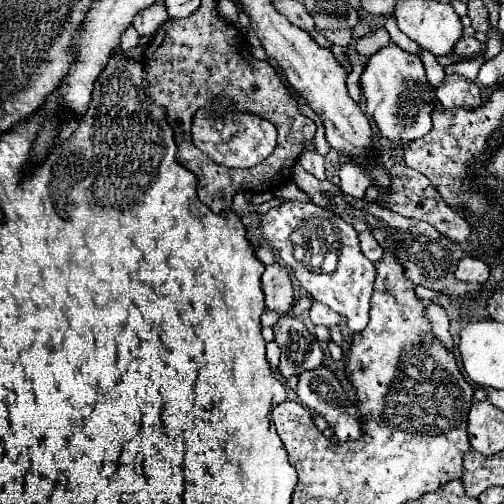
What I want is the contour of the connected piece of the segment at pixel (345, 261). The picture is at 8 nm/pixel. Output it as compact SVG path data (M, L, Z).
M286 201L280 207L272 207L268 213L262 215L262 239L278 253L280 263L292 273L292 277L312 295L314 301L326 303L332 311L346 317L346 325L350 331L362 331L368 325L368 307L372 297L372 283L374 283L374 263L370 263L360 247L358 247L358 233L350 229L340 217L334 213L306 201Z

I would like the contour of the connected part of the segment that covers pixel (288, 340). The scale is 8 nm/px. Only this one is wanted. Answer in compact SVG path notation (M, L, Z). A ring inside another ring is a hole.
M284 315L274 325L274 335L276 335L274 341L282 351L278 365L282 377L298 375L302 371L316 369L322 365L324 355L316 337L298 319Z

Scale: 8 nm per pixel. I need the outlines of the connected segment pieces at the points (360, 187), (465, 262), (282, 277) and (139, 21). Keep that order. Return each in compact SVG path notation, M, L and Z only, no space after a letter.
M346 161L342 167L340 167L340 189L346 193L346 195L352 195L356 199L362 199L368 185L370 185L370 175L366 175L366 171L370 171L368 167L362 169L360 163L350 163Z
M464 257L460 263L458 263L458 269L456 269L456 279L458 281L468 281L468 283L486 283L488 281L488 275L490 275L490 269L484 261L476 259L476 257Z
M278 263L266 265L262 273L262 291L266 297L266 307L280 313L290 313L294 303L294 291L290 275Z
M154 3L146 11L138 13L138 17L134 19L134 29L144 37L154 33L152 30L157 30L164 21L168 21L166 7L162 3Z

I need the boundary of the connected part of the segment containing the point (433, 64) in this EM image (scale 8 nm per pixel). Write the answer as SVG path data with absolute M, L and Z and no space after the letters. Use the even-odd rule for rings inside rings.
M420 47L420 51L418 51L418 57L422 59L422 63L424 63L424 69L426 69L426 77L428 77L428 81L434 85L434 87L438 87L440 83L442 83L442 79L444 79L444 69L438 65L438 61L436 61L436 57L432 55L432 53L426 53L426 49L422 49Z

